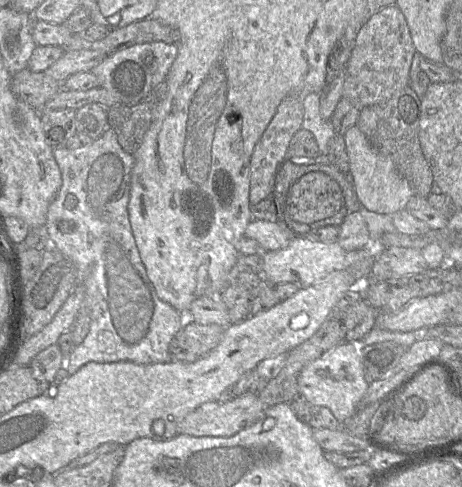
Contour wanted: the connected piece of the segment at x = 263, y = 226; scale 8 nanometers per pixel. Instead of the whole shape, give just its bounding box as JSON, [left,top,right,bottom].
[245,219,292,251]

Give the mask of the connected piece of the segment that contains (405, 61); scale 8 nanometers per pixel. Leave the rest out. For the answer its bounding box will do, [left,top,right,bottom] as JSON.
[342,5,416,109]

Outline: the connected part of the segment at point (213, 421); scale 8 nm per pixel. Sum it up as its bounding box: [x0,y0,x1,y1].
[178,393,266,437]

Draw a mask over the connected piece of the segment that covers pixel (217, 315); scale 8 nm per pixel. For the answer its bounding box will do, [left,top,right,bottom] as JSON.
[186,295,231,327]

